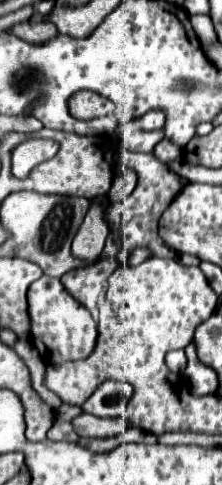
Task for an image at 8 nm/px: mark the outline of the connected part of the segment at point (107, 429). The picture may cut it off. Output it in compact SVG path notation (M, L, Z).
M82 413L80 417L72 419L72 427L80 437L88 437L88 439L116 437L130 427L130 421L126 421L124 417L102 419L102 417L94 417L90 413Z

